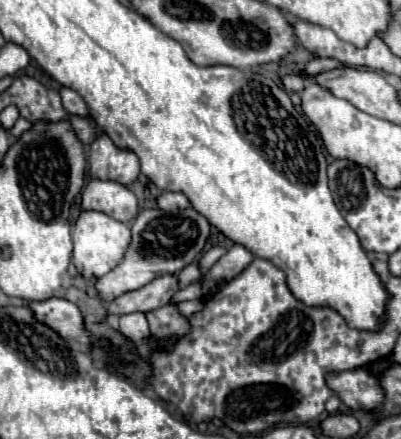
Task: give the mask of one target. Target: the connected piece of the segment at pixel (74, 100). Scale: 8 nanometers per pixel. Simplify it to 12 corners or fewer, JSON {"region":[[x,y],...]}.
{"region":[[60,87],[68,113],[86,117],[84,99],[74,89]]}

